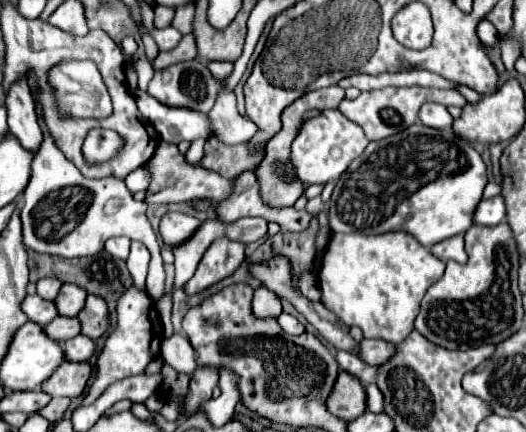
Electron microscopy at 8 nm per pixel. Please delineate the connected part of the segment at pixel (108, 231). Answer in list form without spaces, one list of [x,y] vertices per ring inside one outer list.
[[[39,118],[39,126],[45,132],[45,144],[41,144],[41,152],[33,158],[31,166],[31,180],[23,192],[23,208],[21,208],[21,222],[23,222],[23,242],[27,248],[63,256],[63,258],[81,258],[93,256],[103,250],[103,244],[113,236],[127,236],[129,240],[143,242],[151,255],[146,291],[157,302],[165,292],[165,270],[163,260],[159,254],[157,236],[147,220],[147,204],[133,200],[131,192],[127,190],[125,182],[113,176],[89,180],[85,178],[77,166],[73,166],[63,152],[53,144],[43,120]]]

